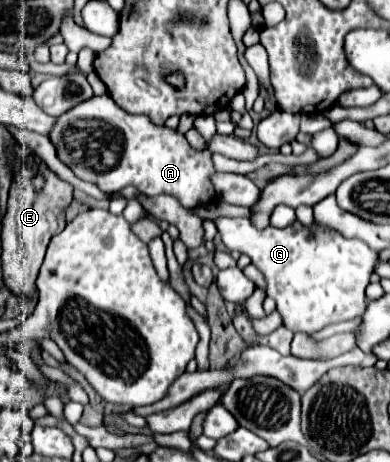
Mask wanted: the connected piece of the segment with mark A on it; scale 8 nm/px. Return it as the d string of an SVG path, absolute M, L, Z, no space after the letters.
M108 94L94 96L68 114L62 114L54 126L54 134L50 134L50 140L54 142L58 150L58 158L82 180L94 182L104 192L118 192L126 186L136 186L140 192L148 196L158 194L174 194L186 208L196 208L210 204L218 198L216 188L212 184L212 176L216 174L216 168L212 164L212 152L210 150L196 150L188 144L184 134L180 134L174 128L156 126L148 116L136 116L124 112L120 106L114 104L114 100Z

